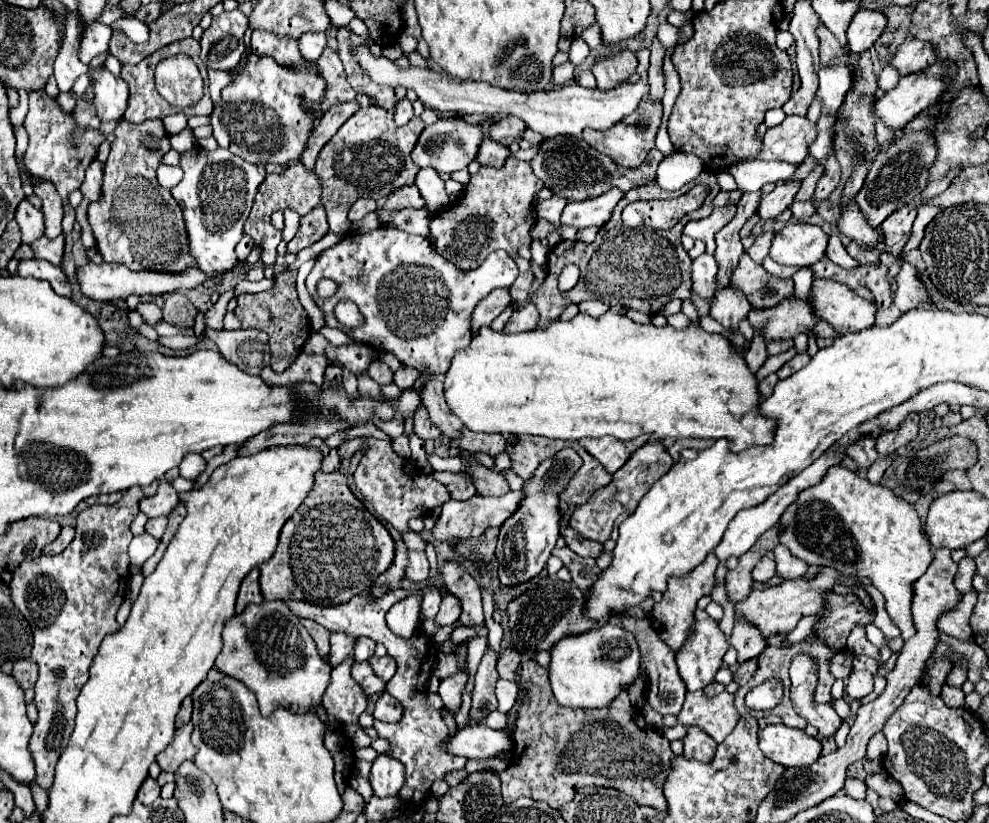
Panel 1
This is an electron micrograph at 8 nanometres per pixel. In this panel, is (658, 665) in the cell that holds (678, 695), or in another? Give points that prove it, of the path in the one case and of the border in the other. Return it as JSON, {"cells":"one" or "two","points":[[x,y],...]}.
{"cells":"one","points":[[674,677]]}

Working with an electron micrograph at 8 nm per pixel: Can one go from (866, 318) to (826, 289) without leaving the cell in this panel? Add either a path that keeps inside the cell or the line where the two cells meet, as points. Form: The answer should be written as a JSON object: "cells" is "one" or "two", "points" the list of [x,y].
{"cells":"one","points":[[865,317]]}

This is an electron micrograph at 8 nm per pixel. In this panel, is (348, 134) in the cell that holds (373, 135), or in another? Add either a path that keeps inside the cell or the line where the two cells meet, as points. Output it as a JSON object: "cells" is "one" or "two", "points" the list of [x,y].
{"cells":"one","points":[[361,134]]}

